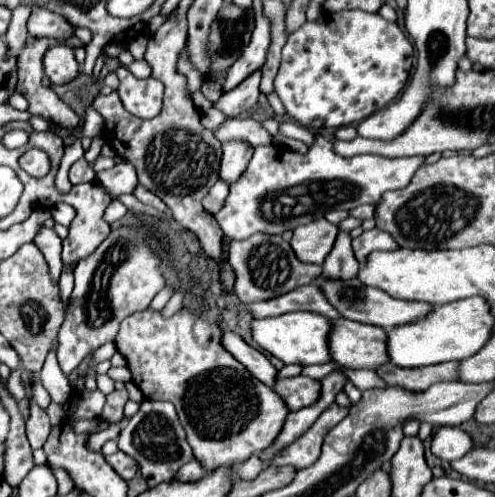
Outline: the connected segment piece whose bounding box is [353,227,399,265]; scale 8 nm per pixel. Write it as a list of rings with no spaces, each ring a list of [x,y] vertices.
[[[377,227],[371,231],[363,231],[359,237],[353,239],[353,253],[361,265],[367,261],[367,257],[373,251],[393,251],[393,249],[399,249],[399,245],[393,241],[389,233]]]

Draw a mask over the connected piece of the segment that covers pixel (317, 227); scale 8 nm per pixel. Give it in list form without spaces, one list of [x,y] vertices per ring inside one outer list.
[[[323,217],[307,225],[299,225],[293,231],[293,239],[291,239],[291,247],[297,259],[305,263],[321,265],[333,247],[337,231],[339,231],[337,225],[329,223]]]

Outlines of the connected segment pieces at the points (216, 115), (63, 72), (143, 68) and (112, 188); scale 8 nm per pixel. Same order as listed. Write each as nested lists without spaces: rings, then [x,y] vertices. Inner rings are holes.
[[[209,109],[209,111],[205,111],[203,115],[201,115],[201,125],[205,127],[205,129],[209,129],[209,131],[217,131],[219,127],[221,127],[221,123],[225,123],[225,113],[221,113],[219,109]]]
[[[61,41],[53,43],[47,49],[47,53],[43,57],[43,69],[45,69],[45,75],[49,77],[49,81],[57,83],[57,85],[63,85],[63,83],[75,79],[79,73],[77,61],[73,57],[73,49]]]
[[[135,60],[131,65],[125,66],[121,63],[122,67],[125,67],[133,73],[133,75],[139,79],[147,78],[151,75],[151,68],[148,63],[143,60]]]
[[[121,161],[113,169],[99,173],[97,183],[107,189],[111,197],[119,197],[121,193],[133,193],[139,185],[139,179],[133,165],[129,165],[129,161]]]

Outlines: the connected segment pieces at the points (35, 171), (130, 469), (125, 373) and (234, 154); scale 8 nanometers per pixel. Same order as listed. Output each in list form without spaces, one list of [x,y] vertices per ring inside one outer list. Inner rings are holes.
[[[29,149],[21,155],[19,165],[25,173],[29,173],[35,179],[41,179],[49,173],[49,155],[41,149]]]
[[[117,451],[117,453],[109,455],[109,457],[107,457],[107,463],[109,463],[109,465],[111,465],[111,467],[113,467],[125,481],[133,479],[135,473],[137,473],[137,469],[139,469],[137,461],[135,461],[133,457],[125,455],[123,451]]]
[[[127,366],[123,367],[113,367],[108,370],[107,375],[111,377],[114,381],[122,381],[122,382],[129,382],[132,380],[131,372],[129,371]]]
[[[229,141],[223,143],[223,157],[221,157],[221,171],[219,171],[219,179],[225,181],[227,185],[235,185],[241,177],[241,173],[247,169],[249,157],[253,147],[249,143],[241,143],[241,141]]]

